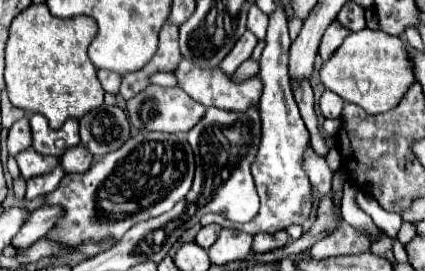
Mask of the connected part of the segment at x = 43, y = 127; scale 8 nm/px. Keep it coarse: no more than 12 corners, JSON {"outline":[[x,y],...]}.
{"outline":[[30,114],[32,148],[60,158],[80,144],[76,118],[52,130],[46,116]]}

